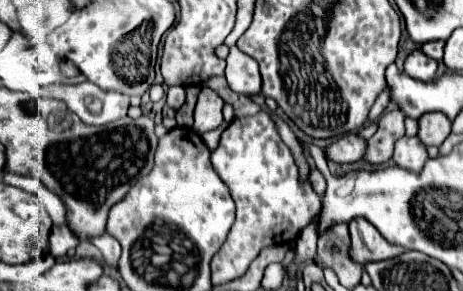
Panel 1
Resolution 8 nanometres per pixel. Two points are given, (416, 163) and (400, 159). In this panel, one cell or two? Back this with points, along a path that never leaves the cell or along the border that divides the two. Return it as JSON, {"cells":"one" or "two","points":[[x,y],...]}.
{"cells":"one","points":[[414,164]]}

